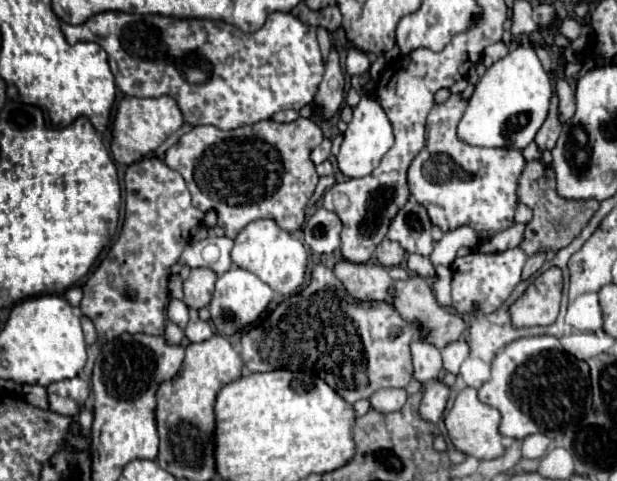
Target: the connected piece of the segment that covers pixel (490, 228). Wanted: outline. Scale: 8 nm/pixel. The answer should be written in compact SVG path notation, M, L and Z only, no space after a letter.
M451 95L445 103L435 105L427 117L427 141L423 151L411 161L407 181L411 195L427 209L433 225L443 231L459 225L471 225L483 239L513 225L517 207L517 177L525 167L525 159L517 149L479 149L457 139L457 123L467 107L459 95Z

